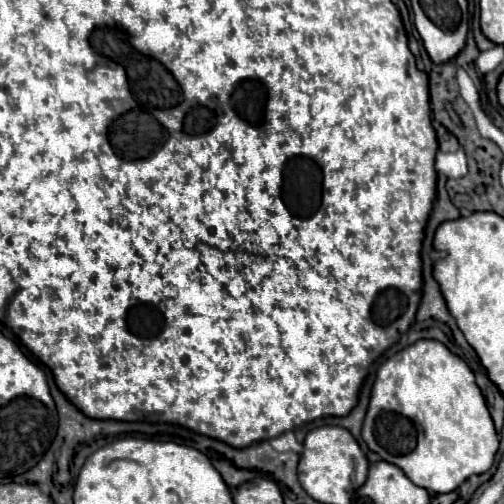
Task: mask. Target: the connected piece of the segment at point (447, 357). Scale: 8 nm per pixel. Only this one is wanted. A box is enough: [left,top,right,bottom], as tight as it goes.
[361,340,499,496]

